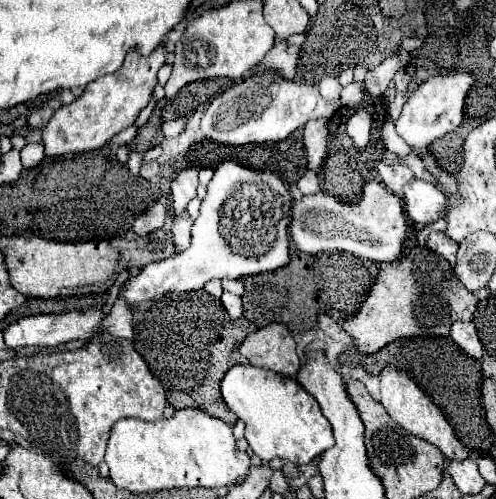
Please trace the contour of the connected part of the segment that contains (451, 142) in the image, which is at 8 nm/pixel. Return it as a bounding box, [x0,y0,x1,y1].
[432,131,468,173]

